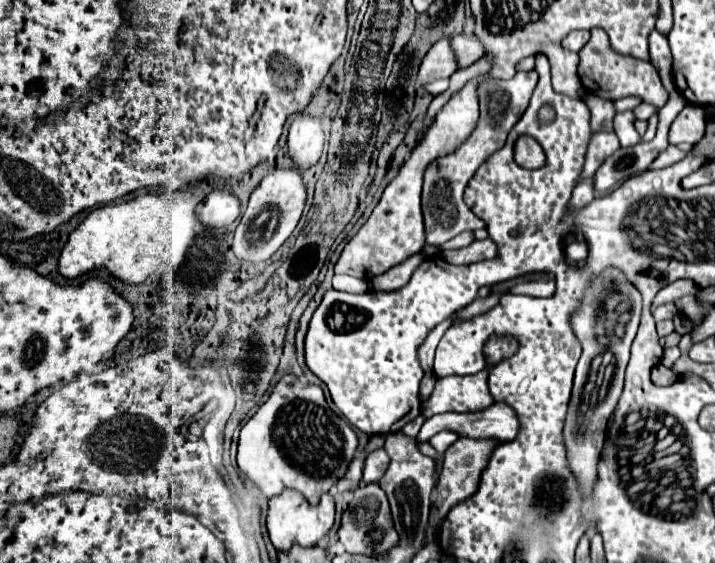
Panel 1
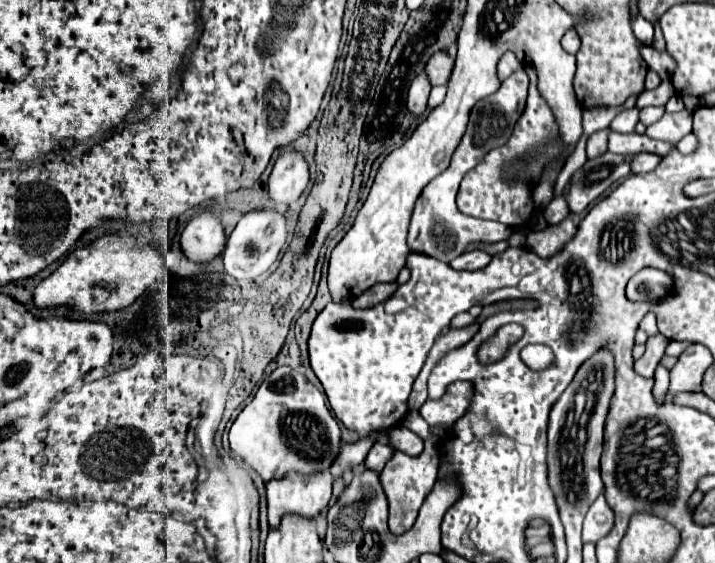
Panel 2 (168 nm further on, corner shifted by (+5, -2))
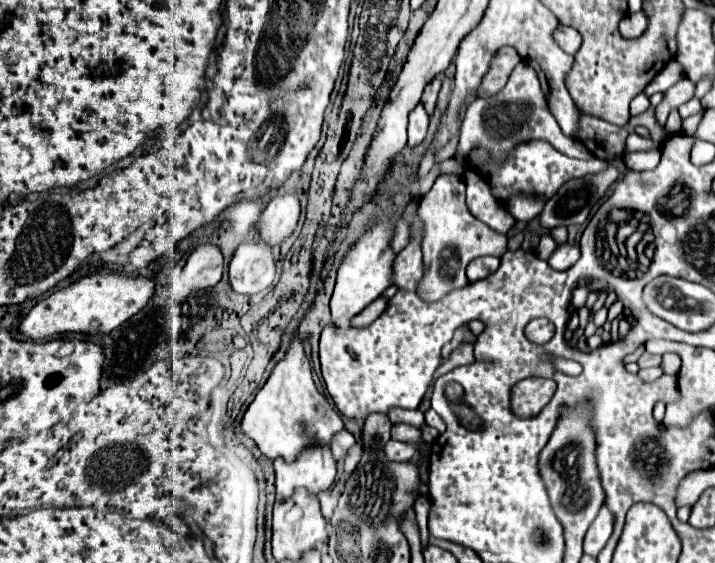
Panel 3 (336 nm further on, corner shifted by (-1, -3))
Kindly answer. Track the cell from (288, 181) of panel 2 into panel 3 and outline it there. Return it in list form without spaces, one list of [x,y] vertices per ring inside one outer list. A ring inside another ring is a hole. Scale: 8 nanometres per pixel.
[[[275,194],[267,208],[261,214],[261,220],[257,222],[257,230],[261,238],[277,246],[281,240],[285,240],[297,226],[299,220],[299,198],[297,194]]]

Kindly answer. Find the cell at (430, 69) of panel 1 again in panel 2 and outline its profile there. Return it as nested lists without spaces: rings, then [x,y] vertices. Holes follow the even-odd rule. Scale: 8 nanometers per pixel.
[[[419,73],[413,79],[411,87],[409,87],[409,95],[407,95],[407,109],[409,109],[409,113],[413,113],[415,117],[421,117],[425,113],[429,91],[431,91],[431,85],[427,83],[425,73]]]

